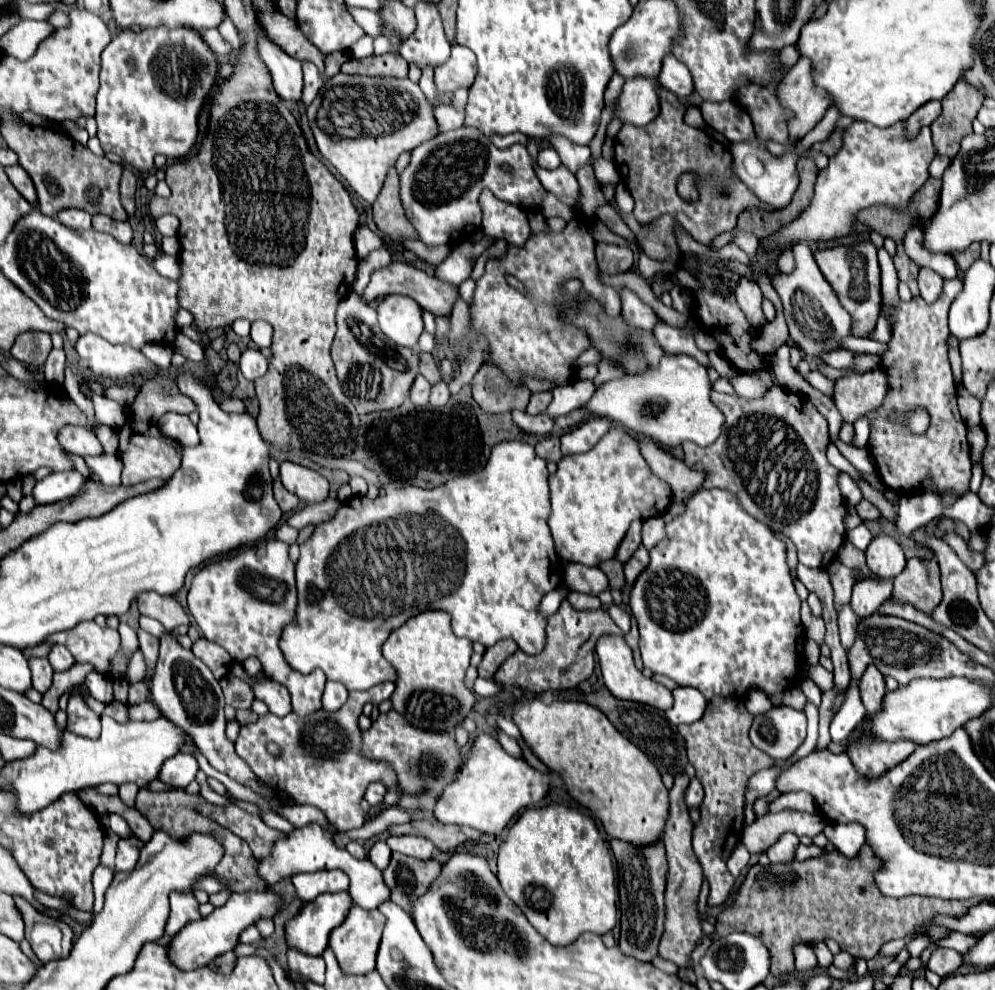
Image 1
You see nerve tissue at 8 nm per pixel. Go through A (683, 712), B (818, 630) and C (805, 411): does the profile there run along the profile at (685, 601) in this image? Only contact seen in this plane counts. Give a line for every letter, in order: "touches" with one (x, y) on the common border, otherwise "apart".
A: touches (695, 689)
B: touches (801, 621)
C: touches (743, 507)

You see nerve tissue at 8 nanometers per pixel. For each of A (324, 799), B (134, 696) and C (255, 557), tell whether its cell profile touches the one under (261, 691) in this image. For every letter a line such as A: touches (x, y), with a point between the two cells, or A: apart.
A: touches (278, 715)
B: apart
C: touches (285, 687)

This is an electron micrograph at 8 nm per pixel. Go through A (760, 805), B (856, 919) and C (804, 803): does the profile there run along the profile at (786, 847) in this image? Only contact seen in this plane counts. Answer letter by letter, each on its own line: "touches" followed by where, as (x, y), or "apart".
A: apart
B: touches (784, 863)
C: apart

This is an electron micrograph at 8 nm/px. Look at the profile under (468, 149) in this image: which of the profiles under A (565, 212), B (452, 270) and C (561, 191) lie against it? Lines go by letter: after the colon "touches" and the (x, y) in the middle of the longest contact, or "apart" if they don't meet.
A: touches (541, 199)
B: touches (460, 240)
C: touches (539, 179)

